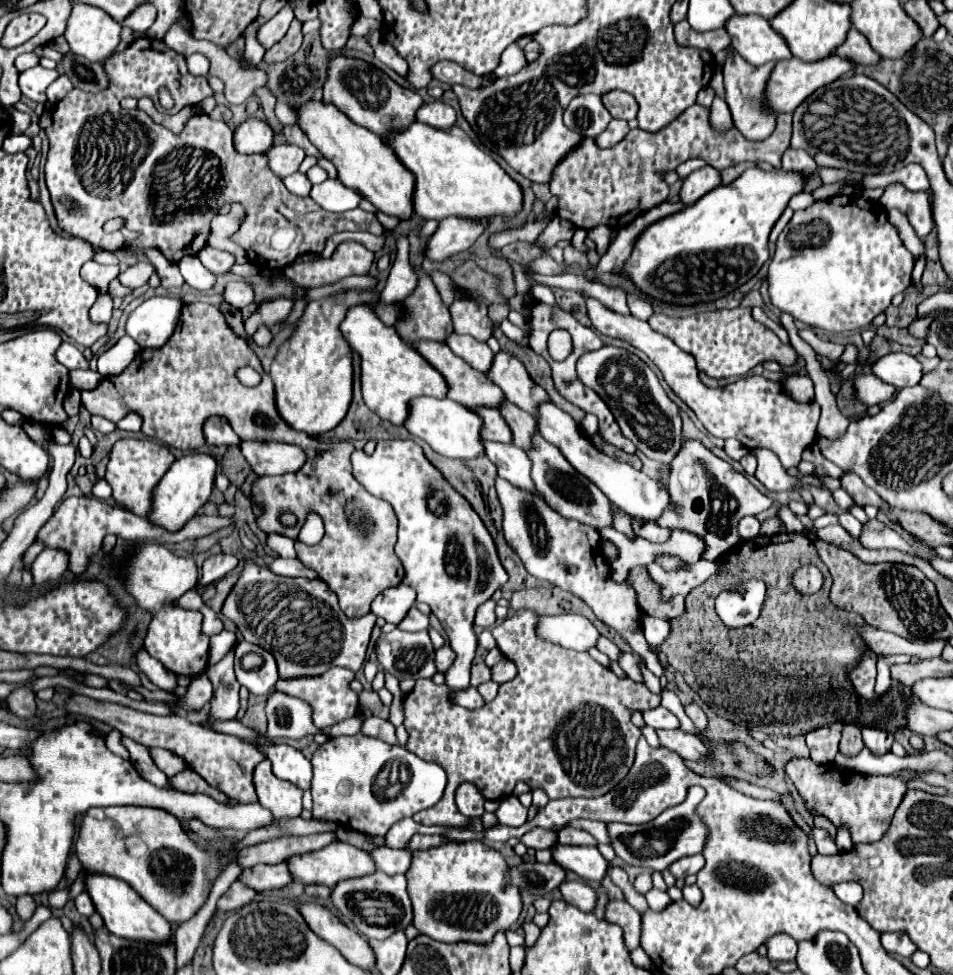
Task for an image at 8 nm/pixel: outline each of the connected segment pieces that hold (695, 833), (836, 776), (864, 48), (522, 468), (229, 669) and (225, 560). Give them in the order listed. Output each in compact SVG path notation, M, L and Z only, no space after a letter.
M692 787L688 791L688 797L684 803L666 809L664 813L660 813L654 821L650 821L646 825L608 823L608 831L610 831L612 847L614 847L616 855L628 865L664 871L680 857L702 853L704 843L708 841L708 829L704 827L704 821L696 813L696 807L702 797L704 797L704 791L700 787Z
M792 757L786 763L786 773L804 799L806 809L812 815L828 817L836 825L836 829L848 827L854 845L880 841L884 831L888 831L892 823L896 807L908 791L908 779L904 777L860 775L856 771L840 771L834 765L820 765L804 757Z
M850 29L844 43L836 49L836 55L840 57L846 57L850 61L854 61L856 65L874 65L878 63L878 53L870 47L868 39L856 31L856 29Z
M482 439L484 443L484 455L496 465L498 475L508 479L512 485L526 489L526 491L536 491L534 483L530 479L530 463L524 453L524 449L516 447L514 443L492 443Z
M228 653L218 665L206 669L208 679L214 683L214 697L212 697L212 719L234 719L240 705L238 705L238 691L240 683L236 681L232 653Z
M218 553L218 555L206 559L204 565L202 565L202 579L200 579L200 583L198 583L196 587L208 585L208 583L212 583L212 581L216 581L216 579L222 579L222 577L224 577L228 571L232 571L236 565L238 565L238 559L232 557L232 555L222 555L222 553Z

